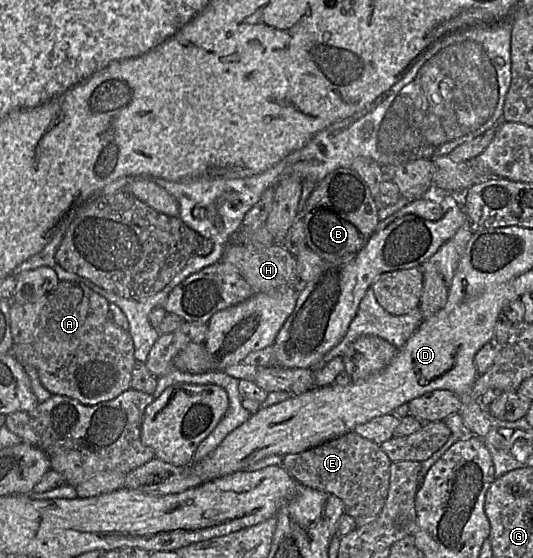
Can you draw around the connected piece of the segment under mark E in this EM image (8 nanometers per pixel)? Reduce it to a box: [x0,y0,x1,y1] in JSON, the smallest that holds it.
[282,432,391,526]

